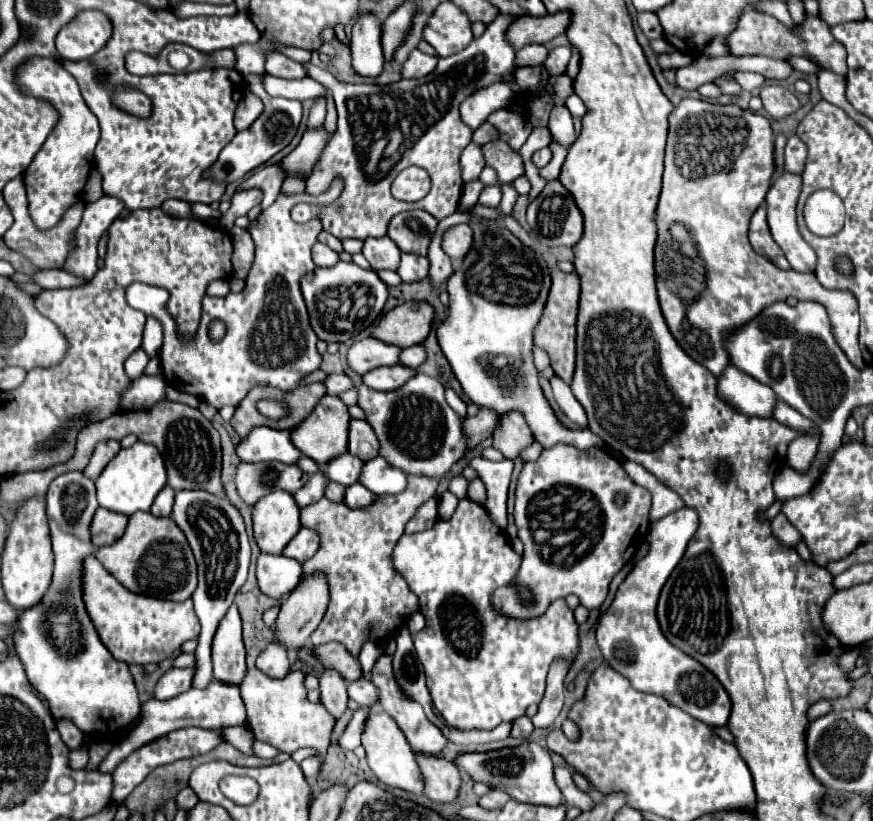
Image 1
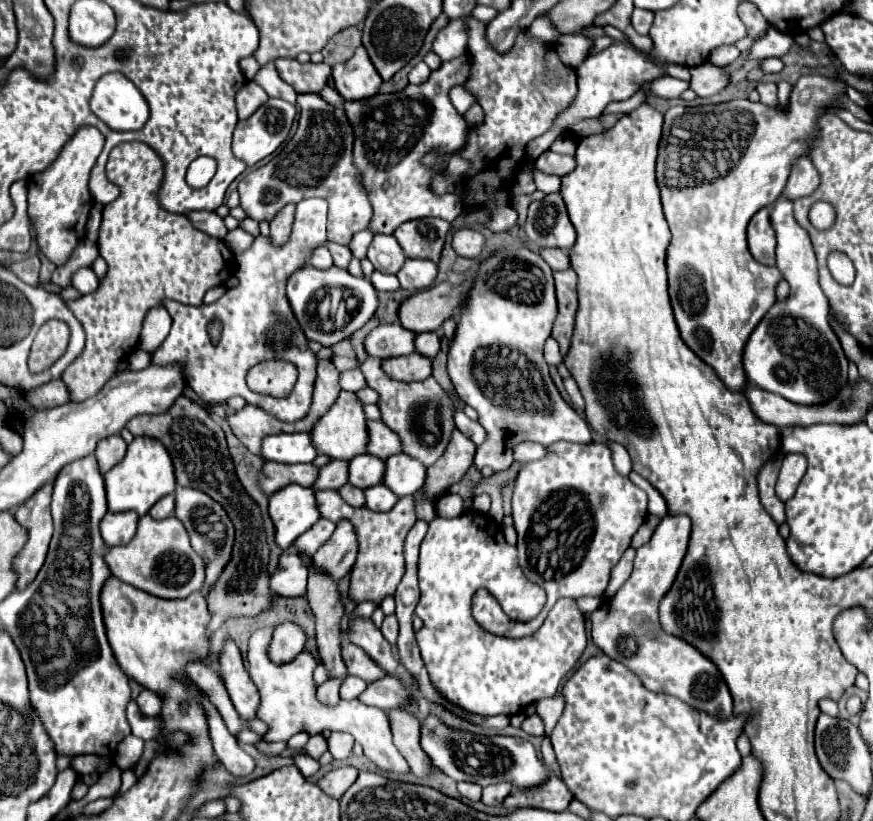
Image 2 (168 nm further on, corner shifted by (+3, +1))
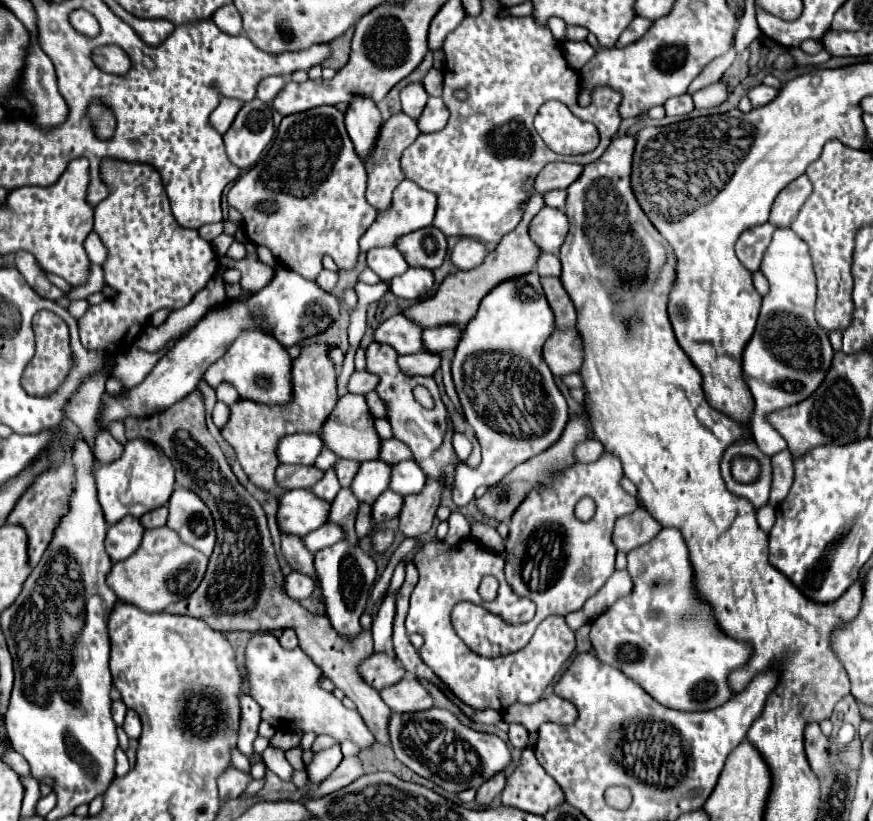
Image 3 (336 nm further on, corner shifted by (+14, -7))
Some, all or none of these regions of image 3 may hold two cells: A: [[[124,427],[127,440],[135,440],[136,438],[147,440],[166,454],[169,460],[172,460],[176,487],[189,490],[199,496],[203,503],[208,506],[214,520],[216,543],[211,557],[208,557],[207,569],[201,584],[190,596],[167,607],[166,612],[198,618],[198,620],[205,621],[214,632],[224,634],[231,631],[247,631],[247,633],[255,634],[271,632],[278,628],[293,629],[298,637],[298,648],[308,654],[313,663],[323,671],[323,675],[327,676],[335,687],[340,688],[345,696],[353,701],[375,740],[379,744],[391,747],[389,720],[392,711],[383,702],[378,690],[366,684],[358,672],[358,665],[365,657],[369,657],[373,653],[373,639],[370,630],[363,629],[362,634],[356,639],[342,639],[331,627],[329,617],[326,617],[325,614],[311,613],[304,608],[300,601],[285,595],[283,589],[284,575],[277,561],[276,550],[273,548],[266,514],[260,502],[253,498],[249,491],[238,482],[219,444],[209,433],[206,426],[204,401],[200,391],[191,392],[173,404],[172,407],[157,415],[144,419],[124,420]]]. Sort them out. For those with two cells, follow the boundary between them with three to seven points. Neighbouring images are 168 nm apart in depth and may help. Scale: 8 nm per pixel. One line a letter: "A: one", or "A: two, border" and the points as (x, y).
A: one

